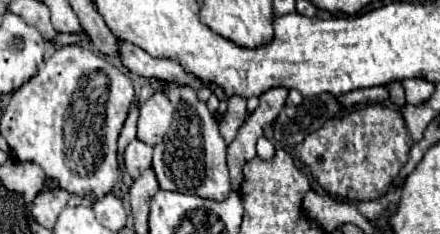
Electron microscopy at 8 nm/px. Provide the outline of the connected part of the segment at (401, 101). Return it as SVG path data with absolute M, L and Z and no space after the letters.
M391 81L387 83L387 89L389 89L389 99L391 103L395 103L397 107L405 105L405 91L401 87L401 81Z

